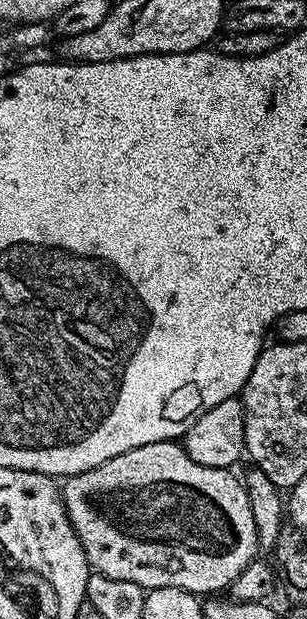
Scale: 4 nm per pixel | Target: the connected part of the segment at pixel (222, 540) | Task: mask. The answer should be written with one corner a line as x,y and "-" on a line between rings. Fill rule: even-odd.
179,442
151,443
142,445
138,449
130,449
102,465
98,465
89,471
83,471
77,475
67,476
62,483
64,496
64,508
68,514
68,520
76,530
76,538
80,540
82,549
88,558
89,568
95,574
114,577
118,581
134,581
139,587
151,589
160,586
173,586
184,589
197,597
211,597
217,593
224,593
231,588
233,581
257,558
259,539
255,532
253,510
250,505
250,497
247,489
239,478
232,476
233,472
226,467
207,467
198,465
198,461
190,461
190,457
184,451

